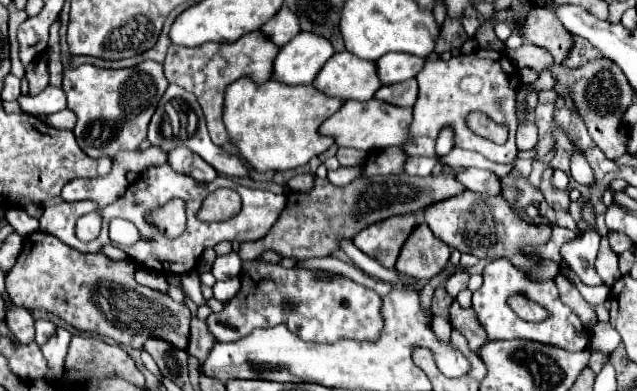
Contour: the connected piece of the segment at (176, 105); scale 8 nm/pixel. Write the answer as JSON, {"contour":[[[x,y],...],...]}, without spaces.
{"contour":[[[169,85],[165,95],[161,97],[159,101],[159,107],[149,123],[149,133],[147,133],[147,139],[153,147],[159,147],[163,151],[173,151],[175,147],[187,147],[191,149],[193,153],[197,153],[201,159],[205,159],[211,167],[215,167],[221,175],[229,175],[229,177],[247,177],[249,171],[247,171],[247,165],[235,155],[235,153],[227,153],[223,151],[221,147],[217,147],[211,139],[209,139],[209,133],[207,133],[207,125],[205,125],[205,119],[203,119],[203,113],[201,113],[201,107],[195,99],[195,95],[191,95],[189,91],[181,89],[179,85]]]}

